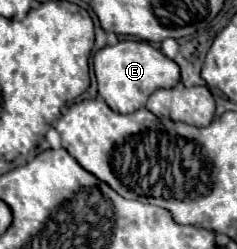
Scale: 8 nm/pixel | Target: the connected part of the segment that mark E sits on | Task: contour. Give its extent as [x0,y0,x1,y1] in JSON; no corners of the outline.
[94,40,180,114]

